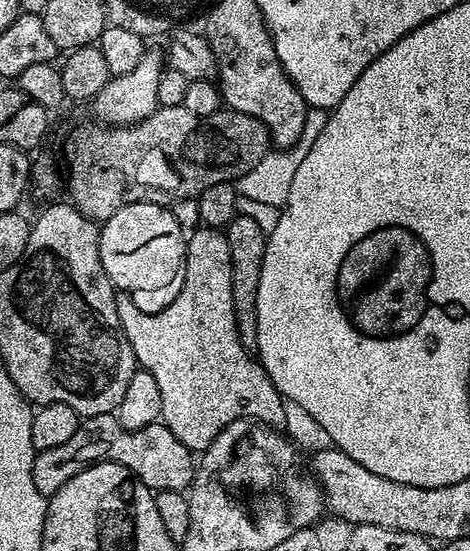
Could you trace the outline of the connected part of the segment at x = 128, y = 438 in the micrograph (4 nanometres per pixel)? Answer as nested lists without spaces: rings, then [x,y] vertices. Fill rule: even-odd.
[[[113,414],[92,415],[79,422],[76,433],[72,433],[64,445],[35,454],[32,481],[36,481],[36,489],[40,489],[42,495],[49,497],[60,489],[60,485],[64,485],[64,481],[72,481],[72,477],[76,477],[76,473],[85,467],[103,461],[124,465],[155,493],[185,492],[194,482],[196,470],[195,456],[168,430],[165,423],[159,421],[139,431],[129,431],[118,424]]]

